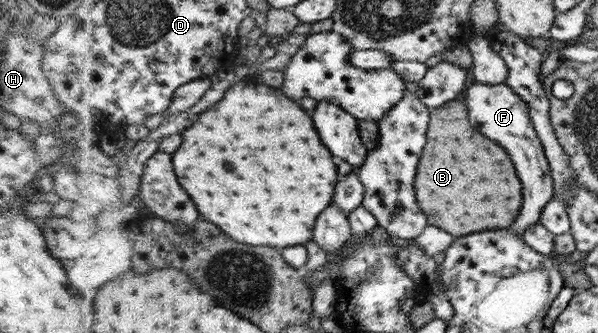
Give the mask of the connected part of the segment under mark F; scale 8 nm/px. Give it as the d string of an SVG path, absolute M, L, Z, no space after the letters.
M508 83L472 84L466 89L464 103L469 110L469 119L478 123L478 131L482 135L490 135L496 143L502 143L510 155L514 155L514 163L518 163L518 175L522 175L522 187L526 187L526 203L522 205L522 215L518 215L518 223L512 225L512 232L519 236L530 226L541 221L545 207L554 197L552 169L548 157L545 156L544 145L533 126L529 114L529 104L522 101L521 96Z

